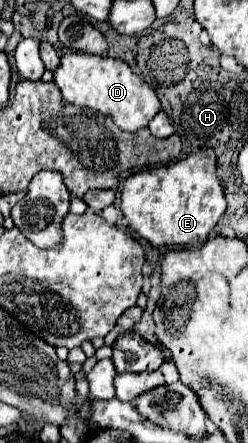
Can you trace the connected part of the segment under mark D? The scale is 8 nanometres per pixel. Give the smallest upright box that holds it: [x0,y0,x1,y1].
[53,53,161,133]

